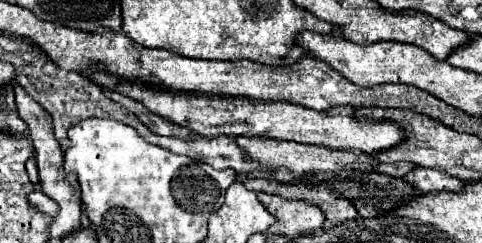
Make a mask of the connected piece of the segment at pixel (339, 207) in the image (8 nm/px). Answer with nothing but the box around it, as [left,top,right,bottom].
[243,178,357,224]

